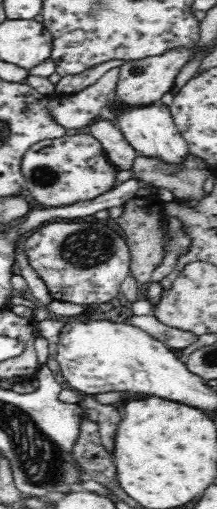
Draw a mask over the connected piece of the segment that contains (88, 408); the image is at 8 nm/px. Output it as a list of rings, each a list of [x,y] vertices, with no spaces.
[[[95,397],[87,399],[82,407],[85,417],[97,424],[103,446],[113,453],[115,433],[117,433],[119,421],[121,421],[119,409],[114,407],[113,404],[101,404],[95,400]]]

